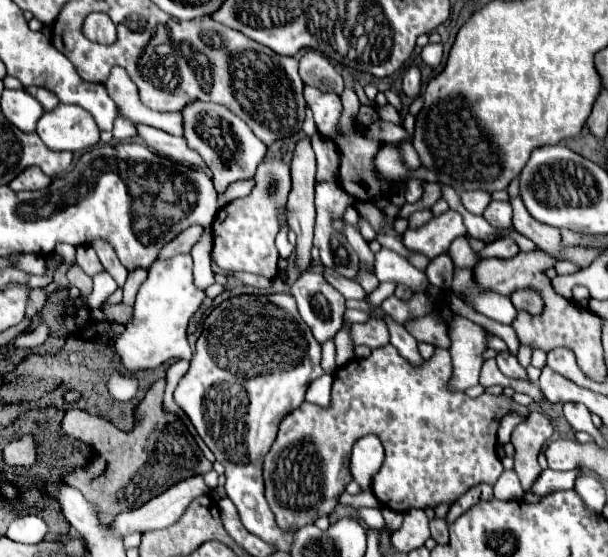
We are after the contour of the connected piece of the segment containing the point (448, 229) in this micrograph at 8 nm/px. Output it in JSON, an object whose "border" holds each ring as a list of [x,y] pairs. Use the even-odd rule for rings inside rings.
{"border":[[[448,209],[446,213],[430,219],[420,229],[408,229],[402,241],[410,251],[420,251],[428,259],[434,259],[436,255],[446,253],[450,243],[460,235],[466,235],[462,215]]]}

